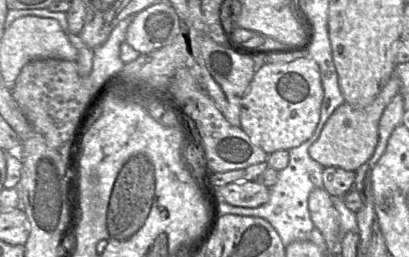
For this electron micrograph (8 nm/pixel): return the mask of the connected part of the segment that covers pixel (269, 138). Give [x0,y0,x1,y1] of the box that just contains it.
[240,58,323,154]

